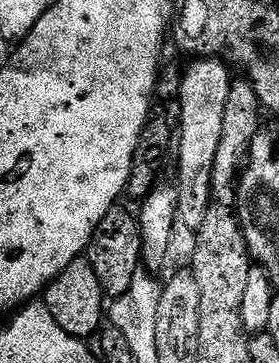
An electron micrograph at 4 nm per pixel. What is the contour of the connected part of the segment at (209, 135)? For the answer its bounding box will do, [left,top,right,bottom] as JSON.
[174,56,234,231]

